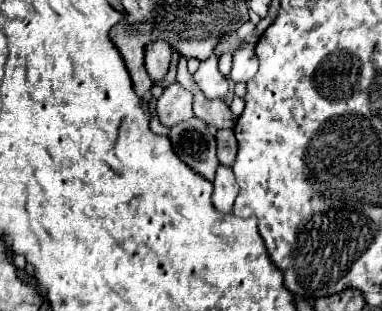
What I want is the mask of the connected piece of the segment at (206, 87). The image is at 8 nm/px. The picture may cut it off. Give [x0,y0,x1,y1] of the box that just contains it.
[193,52,227,98]

